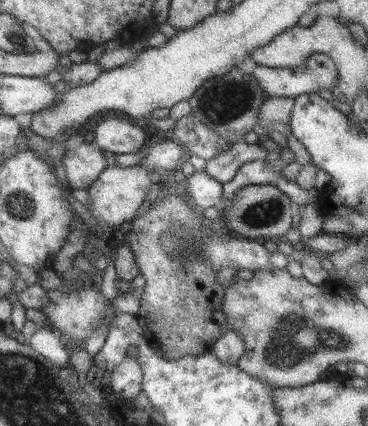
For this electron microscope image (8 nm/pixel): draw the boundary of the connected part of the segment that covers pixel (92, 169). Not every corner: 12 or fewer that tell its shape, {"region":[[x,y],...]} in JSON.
{"region":[[93,142],[65,151],[70,190],[85,190],[107,165]]}

